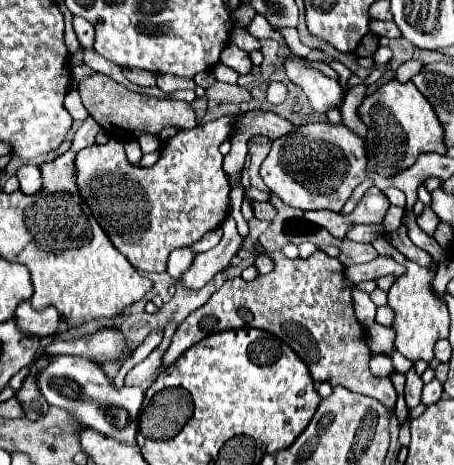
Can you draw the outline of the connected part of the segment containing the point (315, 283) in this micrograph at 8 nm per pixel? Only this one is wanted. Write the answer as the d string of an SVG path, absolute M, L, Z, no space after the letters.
M317 250L309 258L285 258L281 252L273 252L273 270L265 276L257 276L253 282L245 282L243 278L233 278L227 280L209 300L205 306L195 310L187 320L177 328L169 350L163 356L163 364L169 366L173 364L187 348L197 344L209 334L215 334L219 330L233 330L233 328L259 328L275 334L277 338L285 340L287 346L297 352L297 356L307 364L311 378L315 384L319 382L329 382L333 388L343 386L355 394L363 394L369 398L379 400L391 414L397 402L397 392L391 384L389 378L377 378L373 376L369 368L371 360L371 350L365 344L365 332L359 326L355 314L353 314L353 302L351 302L351 288L353 284L345 280L343 276L343 264L337 258L329 258L325 252Z

